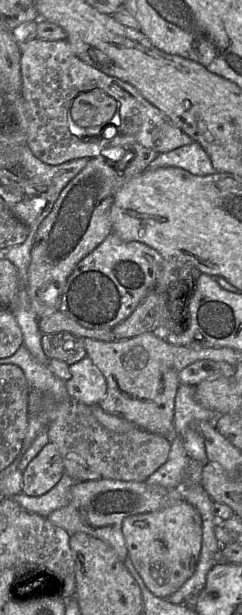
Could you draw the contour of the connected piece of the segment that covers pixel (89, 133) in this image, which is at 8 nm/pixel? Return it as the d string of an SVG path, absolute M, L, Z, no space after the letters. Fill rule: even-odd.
M36 37L19 47L22 75L21 94L25 100L29 121L27 145L32 153L42 162L49 165L59 165L72 159L94 158L102 155L103 151L116 147L131 151L131 145L134 144L140 144L158 153L165 153L195 142L189 135L177 127L168 116L147 101L133 85L109 76L79 59L73 53L66 39L49 41ZM96 88L101 89L116 100L117 112L111 123L103 128L75 131L74 127L77 125L70 118L72 102L79 93Z

